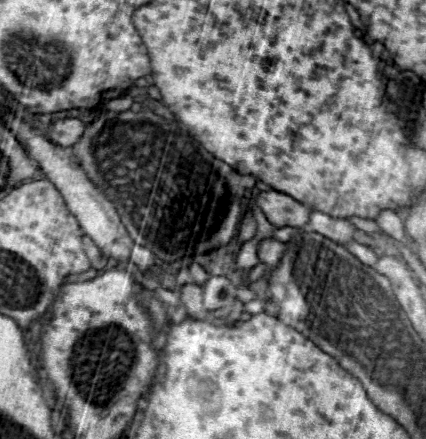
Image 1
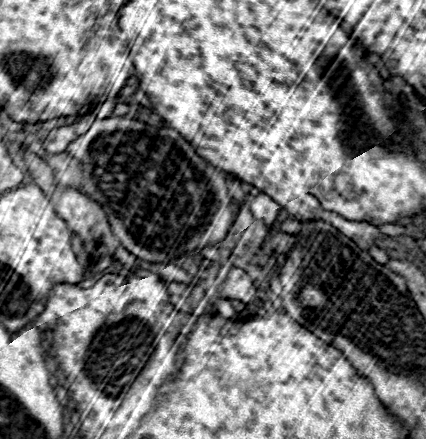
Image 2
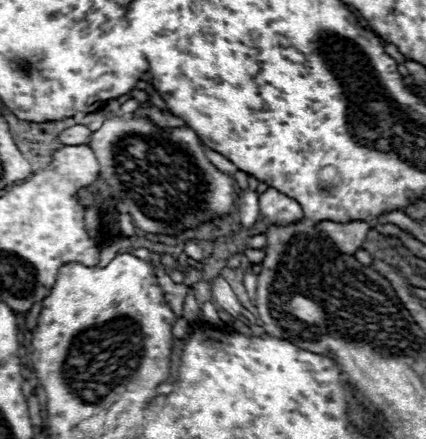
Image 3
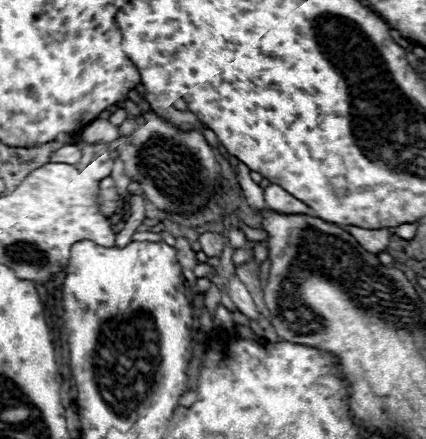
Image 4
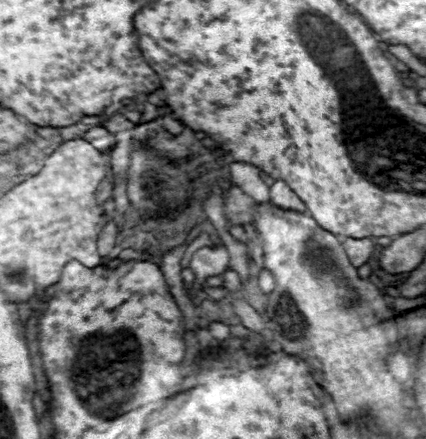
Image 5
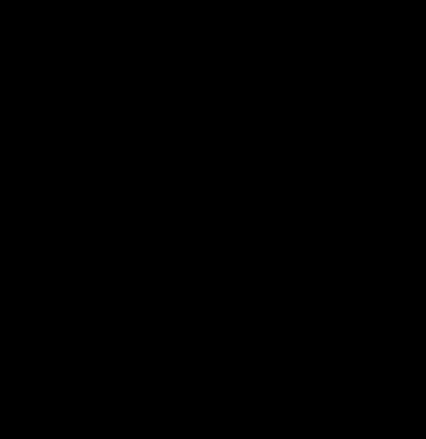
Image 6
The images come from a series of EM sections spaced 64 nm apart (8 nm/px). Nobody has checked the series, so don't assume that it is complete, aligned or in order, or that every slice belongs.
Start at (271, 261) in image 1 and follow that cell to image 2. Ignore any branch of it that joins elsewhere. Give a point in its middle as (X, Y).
(282, 243)

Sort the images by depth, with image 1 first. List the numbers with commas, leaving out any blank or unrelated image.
1, 2, 3, 4, 5

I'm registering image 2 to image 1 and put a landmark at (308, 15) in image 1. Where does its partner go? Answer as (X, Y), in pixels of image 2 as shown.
(297, 29)

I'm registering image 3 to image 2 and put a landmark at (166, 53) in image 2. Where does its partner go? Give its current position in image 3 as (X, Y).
(181, 49)

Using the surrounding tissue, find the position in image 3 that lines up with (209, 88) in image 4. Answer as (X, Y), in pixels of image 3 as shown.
(199, 95)

